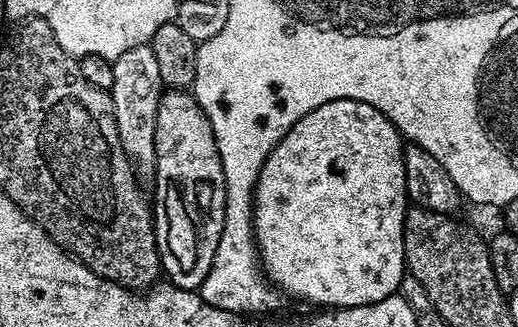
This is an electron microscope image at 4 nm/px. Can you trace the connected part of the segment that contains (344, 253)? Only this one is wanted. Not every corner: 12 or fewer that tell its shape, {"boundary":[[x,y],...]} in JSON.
{"boundary":[[363,101],[271,149],[253,236],[293,299],[371,305],[407,274],[405,149]]}

